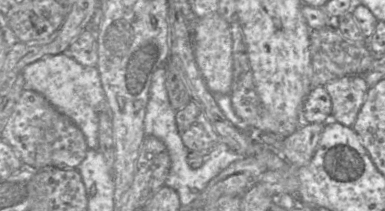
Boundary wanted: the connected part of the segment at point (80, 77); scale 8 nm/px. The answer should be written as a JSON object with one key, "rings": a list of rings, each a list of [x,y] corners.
{"rings":[[[60,53],[46,55],[27,65],[21,74],[24,89],[43,95],[56,110],[68,117],[82,131],[89,149],[98,149],[98,114],[108,110],[109,104],[97,66],[83,66],[67,53]]]}

